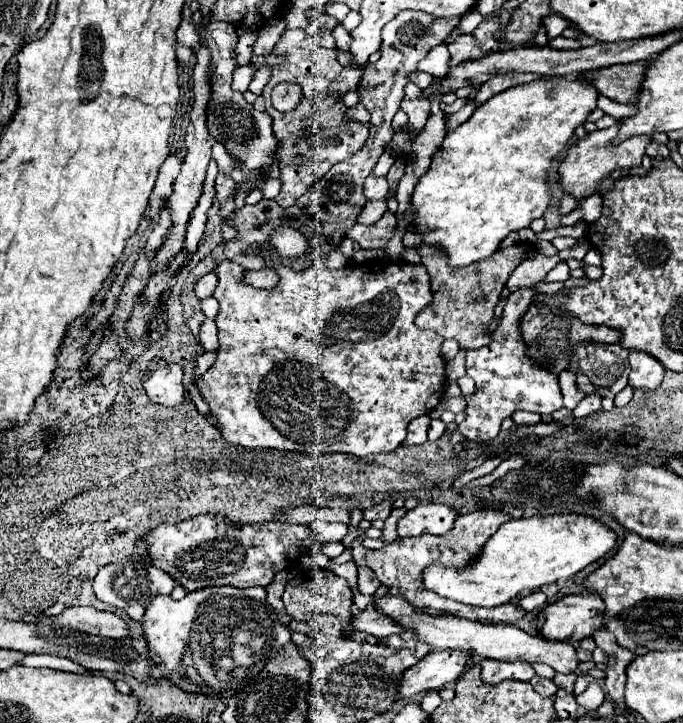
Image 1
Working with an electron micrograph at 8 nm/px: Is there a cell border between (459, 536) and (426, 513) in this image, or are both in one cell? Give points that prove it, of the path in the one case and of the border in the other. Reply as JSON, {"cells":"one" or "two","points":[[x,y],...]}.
{"cells":"two","points":[[397,536],[415,537],[425,534],[432,534],[437,536],[445,535],[454,528],[454,523],[456,522],[457,516],[459,515]]}

